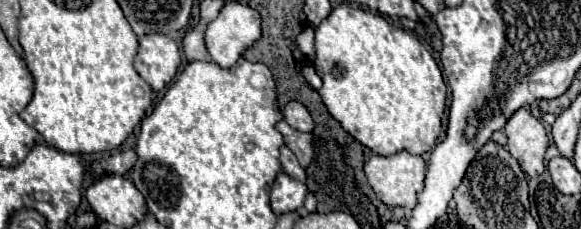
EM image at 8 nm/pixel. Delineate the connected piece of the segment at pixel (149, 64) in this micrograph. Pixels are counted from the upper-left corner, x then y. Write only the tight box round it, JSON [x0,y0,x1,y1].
[135,34,179,90]

